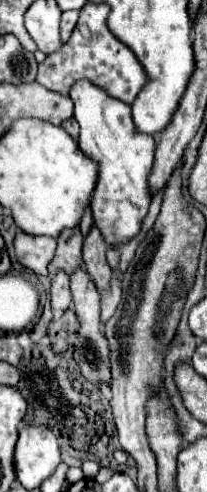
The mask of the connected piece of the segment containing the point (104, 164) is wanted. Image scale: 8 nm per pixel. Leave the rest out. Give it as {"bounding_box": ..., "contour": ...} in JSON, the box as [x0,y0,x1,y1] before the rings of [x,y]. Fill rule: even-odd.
{"bounding_box":[69,81,155,249],"contour":[[[75,81],[69,95],[75,103],[73,115],[81,127],[79,147],[87,157],[99,163],[99,179],[91,199],[95,227],[101,231],[109,249],[121,249],[121,245],[141,233],[143,219],[147,217],[151,205],[153,193],[149,175],[155,159],[155,139],[139,133],[133,135],[131,107],[113,99],[105,89],[93,85],[91,81]]]}

